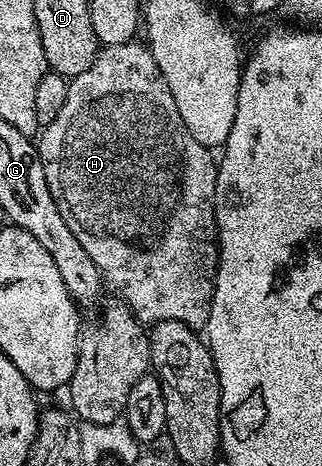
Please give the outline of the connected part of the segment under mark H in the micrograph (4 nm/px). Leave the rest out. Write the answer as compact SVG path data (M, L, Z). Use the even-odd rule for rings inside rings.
M141 41L102 46L96 60L92 60L92 68L88 68L88 72L80 72L80 76L69 79L69 84L68 100L64 100L60 116L56 116L52 124L44 127L36 142L38 155L44 164L44 176L52 192L52 200L56 208L60 208L60 216L64 216L64 224L68 224L72 236L80 240L80 248L88 252L88 256L108 283L109 289L111 286L118 293L115 295L125 302L139 322L153 324L164 320L176 320L185 326L205 327L214 299L214 281L218 275L218 225L214 211L218 162L215 155L214 158L210 155L213 154L211 147L200 144L200 140L192 140L192 132L184 128L184 120L180 120L180 111L176 109L176 100L172 100L168 80L164 80L160 68L156 68L156 60L149 46Z

